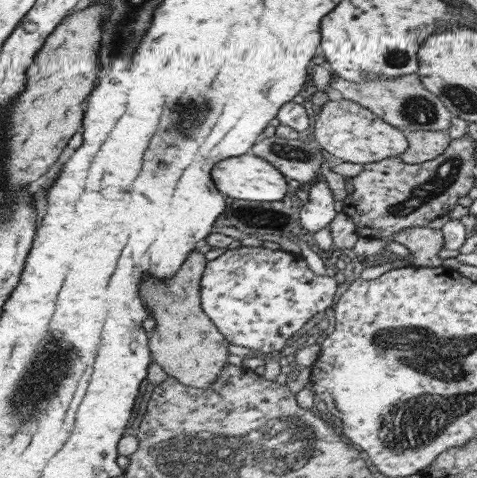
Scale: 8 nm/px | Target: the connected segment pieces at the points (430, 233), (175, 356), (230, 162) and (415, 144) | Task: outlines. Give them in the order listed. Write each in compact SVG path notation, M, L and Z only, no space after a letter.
M429 227L405 228L395 232L391 240L404 244L414 254L414 266L439 267L445 253L444 237L440 229Z
M202 249L192 251L171 279L156 284L156 279L144 278L140 288L142 301L156 323L149 339L153 362L178 383L194 388L209 387L229 365L229 344L201 308L200 281L207 263L204 255Z
M251 153L221 160L212 173L216 188L225 196L238 200L274 202L282 200L288 190L288 179L274 165Z
M446 131L406 132L408 148L400 158L408 164L421 164L440 156L451 143Z

